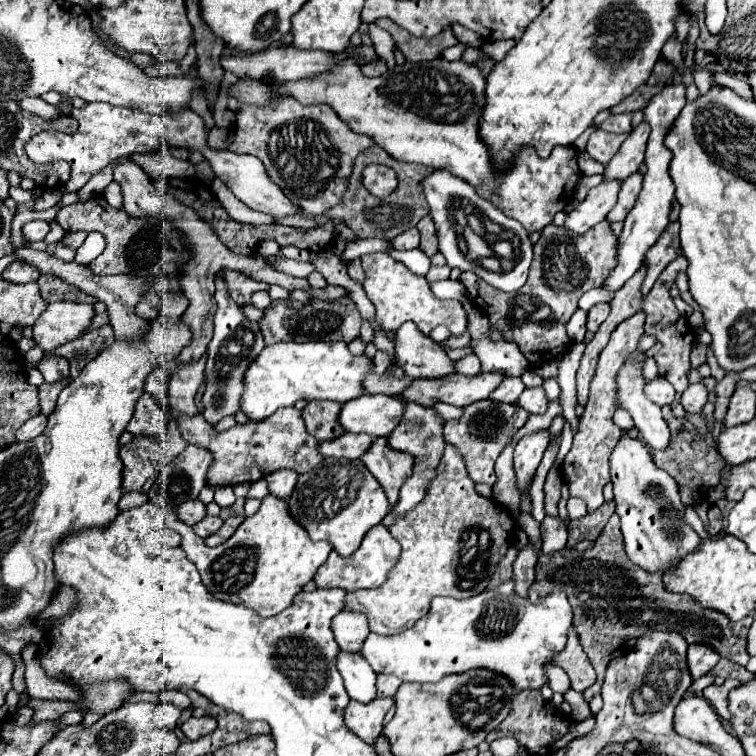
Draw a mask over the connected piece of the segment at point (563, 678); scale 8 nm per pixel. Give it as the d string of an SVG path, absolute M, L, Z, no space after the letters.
M547 664L545 668L547 668L545 672L547 672L547 678L549 678L551 690L563 694L569 688L569 676L559 666L555 666L555 664Z

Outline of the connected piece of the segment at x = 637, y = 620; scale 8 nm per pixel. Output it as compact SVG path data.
M617 514L609 518L601 536L585 552L565 548L549 558L545 558L545 554L539 556L537 578L529 588L529 600L543 602L543 598L553 590L563 590L567 594L569 604L573 606L573 626L597 672L595 684L583 690L583 698L587 702L601 692L605 668L613 658L617 658L617 650L633 648L635 638L649 630L675 630L683 634L689 644L705 642L721 656L731 658L741 666L749 662L747 632L753 624L753 616L743 618L741 622L731 622L725 614L703 608L689 594L671 594L661 590L659 574L649 574L627 558Z

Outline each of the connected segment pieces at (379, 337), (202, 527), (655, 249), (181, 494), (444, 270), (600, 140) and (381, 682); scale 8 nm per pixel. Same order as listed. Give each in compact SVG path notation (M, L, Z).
M375 330L373 334L375 334L375 340L373 340L375 346L377 346L379 350L389 350L391 356L393 356L393 342L389 340L387 332L385 332L385 330Z
M205 516L201 522L197 522L195 526L193 526L193 530L195 530L195 534L199 534L201 538L207 538L207 536L211 536L213 532L217 532L219 528L221 528L221 524L223 524L223 520L219 518L219 516Z
M675 220L675 222L669 222L669 226L665 228L657 244L649 248L649 254L645 254L645 262L649 270L643 282L643 294L651 290L651 286L659 278L659 274L665 270L665 266L673 262L677 256L679 256L679 222Z
M189 444L175 460L161 466L157 482L147 494L149 500L165 508L177 508L179 504L197 498L207 484L207 470L211 464L213 454L209 454L209 450Z
M432 266L426 275L429 283L435 281L448 279L450 276L451 269L447 266Z
M597 128L589 138L587 152L591 154L591 158L599 160L601 164L607 164L617 154L619 146L623 144L623 140L627 136L629 134L609 134L609 132L603 132L601 128Z
M377 674L377 694L379 696L393 696L399 686L401 686L399 678L393 678L387 674Z

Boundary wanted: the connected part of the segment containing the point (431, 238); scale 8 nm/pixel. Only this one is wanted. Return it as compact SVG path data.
M431 216L421 218L421 222L417 224L419 232L421 232L421 250L429 256L433 256L439 248L437 248L437 230L435 230L435 222Z

